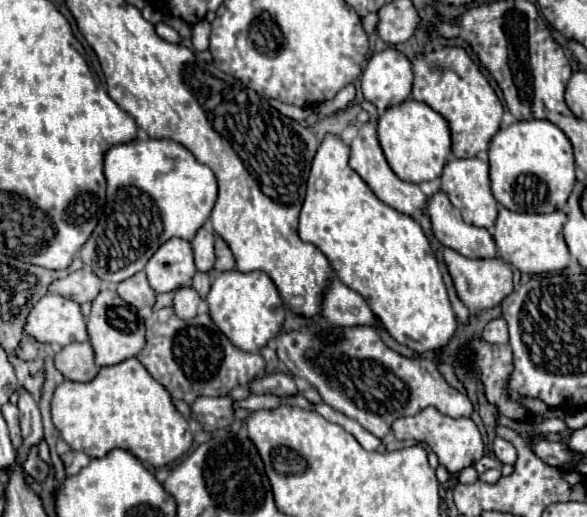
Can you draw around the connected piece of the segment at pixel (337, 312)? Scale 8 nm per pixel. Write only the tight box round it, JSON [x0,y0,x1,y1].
[322,277,378,327]

